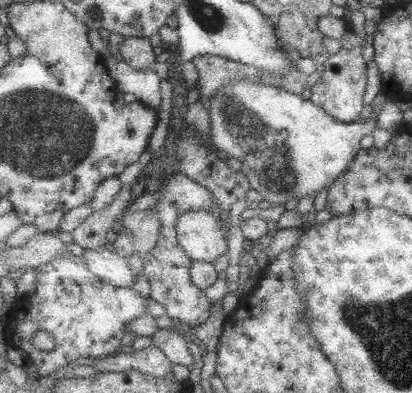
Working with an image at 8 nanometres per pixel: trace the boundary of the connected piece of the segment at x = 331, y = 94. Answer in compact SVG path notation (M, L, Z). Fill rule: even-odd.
M347 21L347 25L348 32L340 40L339 52L329 57L325 63L323 76L319 78L307 96L336 120L355 123L359 120L361 112L367 108L363 104L363 96L365 96L365 88L367 88L367 61L365 62L365 58L363 58L363 45L371 40L371 32L368 31L369 38L363 41L359 36L355 36L349 21Z

